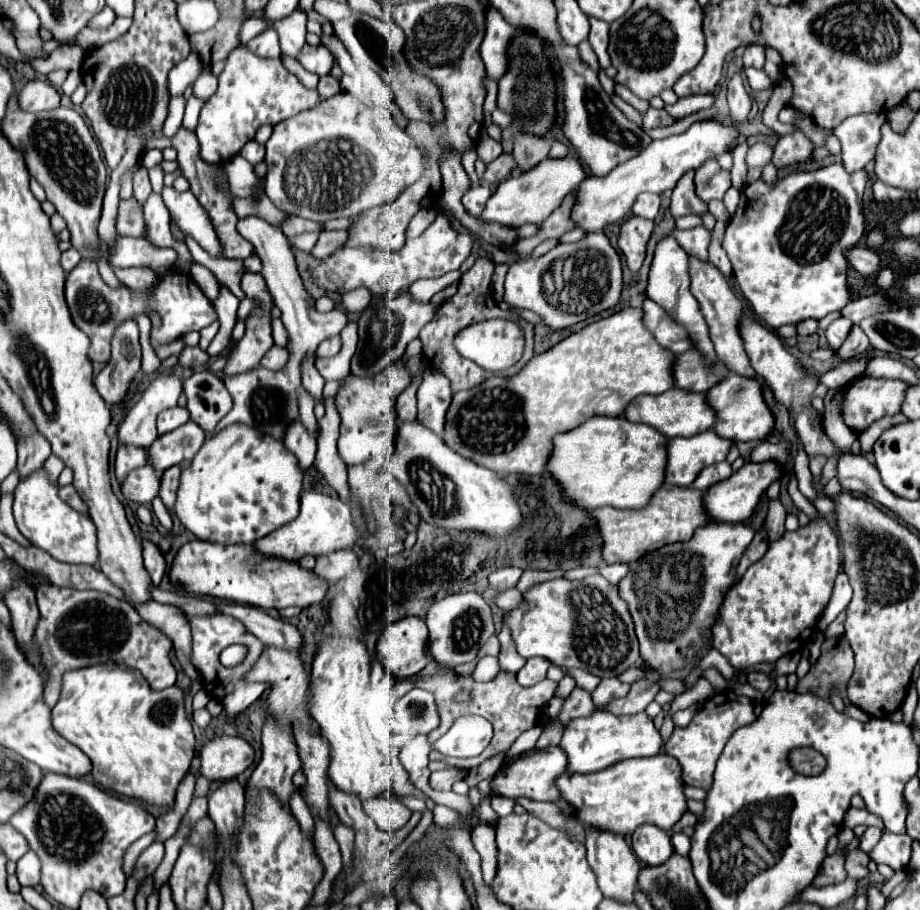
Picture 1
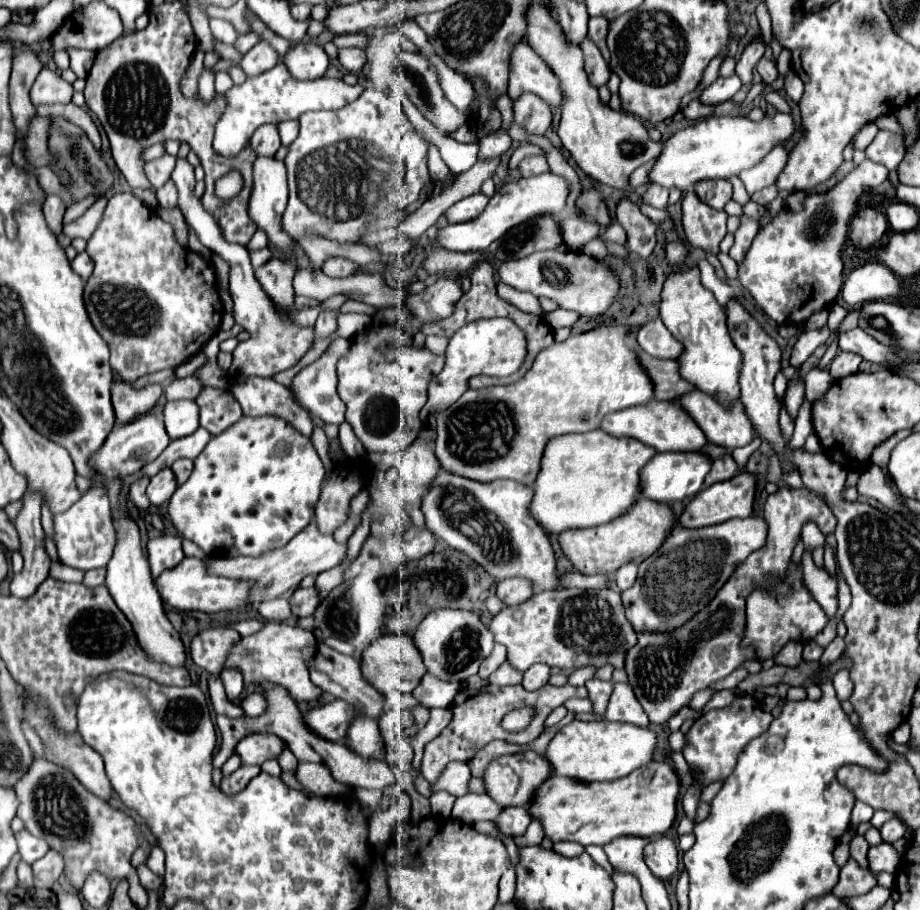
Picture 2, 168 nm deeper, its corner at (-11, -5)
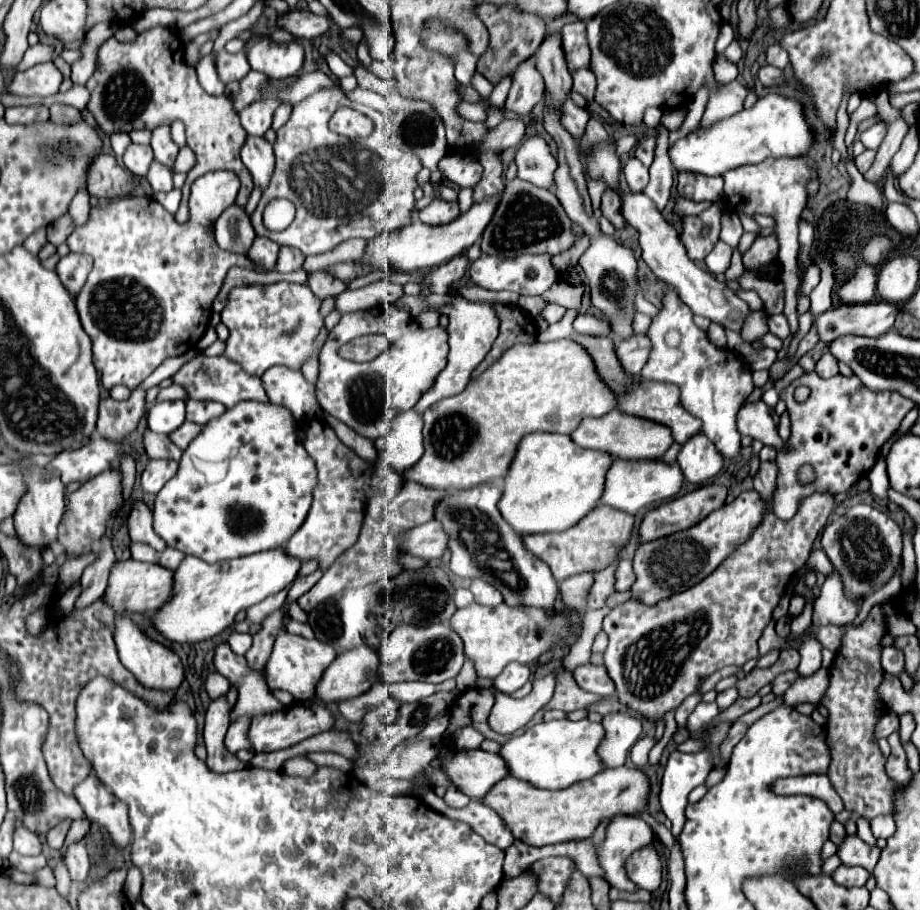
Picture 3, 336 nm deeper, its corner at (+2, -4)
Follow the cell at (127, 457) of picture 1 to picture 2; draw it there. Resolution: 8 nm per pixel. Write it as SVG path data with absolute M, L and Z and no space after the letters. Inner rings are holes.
M142 478L142 480L138 480L138 482L134 482L132 484L132 488L130 488L130 500L138 506L138 508L142 508L142 510L148 510L150 508L150 500L148 500L148 496L146 496L146 486L148 486L148 478Z

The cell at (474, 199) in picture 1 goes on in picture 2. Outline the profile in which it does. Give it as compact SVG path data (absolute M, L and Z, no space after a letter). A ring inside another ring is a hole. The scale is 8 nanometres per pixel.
M482 192L472 194L472 196L468 196L468 198L462 198L460 202L452 204L452 206L444 212L444 218L446 218L448 222L452 222L452 224L456 224L456 222L468 222L468 220L476 218L480 212L484 212L488 200L490 200L490 198L484 196Z

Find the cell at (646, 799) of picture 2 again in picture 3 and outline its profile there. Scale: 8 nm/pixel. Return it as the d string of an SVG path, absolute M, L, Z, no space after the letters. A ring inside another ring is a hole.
M621 765L615 769L601 771L599 775L595 775L595 779L587 779L583 783L575 783L567 789L557 791L539 789L523 779L507 777L483 797L483 803L493 807L501 815L515 839L521 839L527 845L543 847L553 843L591 839L595 829L605 819L611 821L619 815L641 815L647 809L649 791L651 785L645 771Z

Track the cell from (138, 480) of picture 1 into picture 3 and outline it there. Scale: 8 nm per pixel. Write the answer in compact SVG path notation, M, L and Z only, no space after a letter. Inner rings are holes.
M149 461L149 465L145 467L143 475L141 475L141 489L145 493L157 495L161 491L161 487L177 473L177 463L171 461Z

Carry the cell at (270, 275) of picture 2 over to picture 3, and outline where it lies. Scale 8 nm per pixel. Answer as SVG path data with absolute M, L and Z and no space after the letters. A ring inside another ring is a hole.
M255 237L253 247L249 249L249 259L253 261L253 265L261 271L273 271L277 265L277 257L279 257L279 245L271 243L269 239L259 239Z

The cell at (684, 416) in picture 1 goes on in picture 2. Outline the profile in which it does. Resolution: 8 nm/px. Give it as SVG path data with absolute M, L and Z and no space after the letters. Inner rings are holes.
M650 400L648 404L632 406L632 408L608 414L608 416L604 416L600 430L608 432L610 436L616 436L616 438L622 438L622 436L636 438L636 440L644 442L646 446L656 448L656 452L692 452L706 444L704 432L676 402Z

